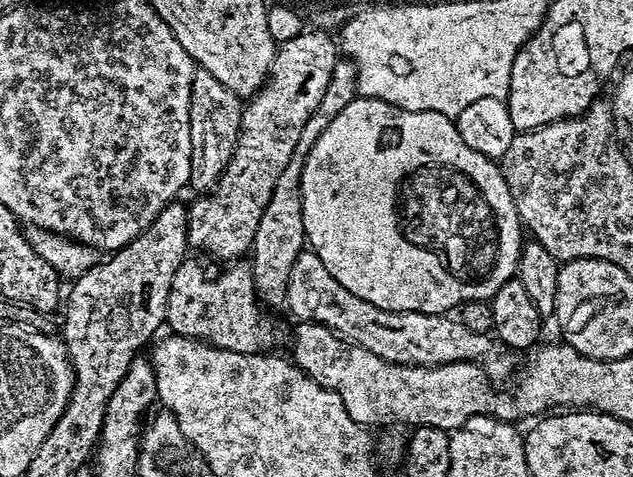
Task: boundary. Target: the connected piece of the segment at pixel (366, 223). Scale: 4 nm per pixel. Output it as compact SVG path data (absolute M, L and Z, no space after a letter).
M356 96L350 106L333 116L329 128L325 128L323 135L317 136L313 148L307 153L301 172L301 196L307 246L321 256L321 264L333 272L333 280L345 284L353 296L361 296L361 300L369 300L369 304L377 304L377 308L382 310L447 314L450 306L451 309L458 308L461 303L474 298L491 299L501 284L505 284L508 278L516 277L519 269L518 256L525 241L525 230L517 224L513 196L507 194L500 167L494 161L485 160L483 155L475 154L473 148L459 138L459 131L441 114L413 114L385 100Z

